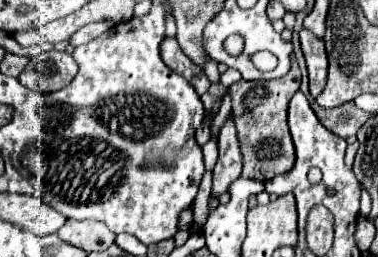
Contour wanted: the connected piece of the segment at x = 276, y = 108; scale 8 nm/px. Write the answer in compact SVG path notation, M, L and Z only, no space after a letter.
M294 61L290 71L282 79L270 79L270 81L240 79L228 89L232 97L232 115L236 121L238 139L240 139L240 147L244 155L242 177L264 183L292 169L296 155L294 155L294 143L290 137L286 117L288 117L288 101L292 99L294 91L300 89L300 77L302 75L300 75L298 63Z

